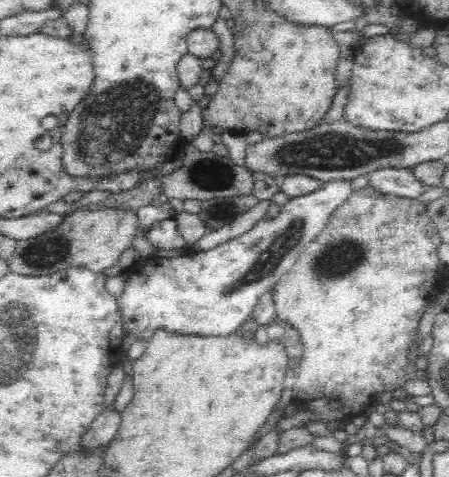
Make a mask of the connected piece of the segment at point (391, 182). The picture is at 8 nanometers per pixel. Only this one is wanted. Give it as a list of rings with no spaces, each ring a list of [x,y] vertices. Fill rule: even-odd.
[[[377,168],[370,174],[369,184],[381,193],[415,199],[428,190],[413,174],[412,168]]]

